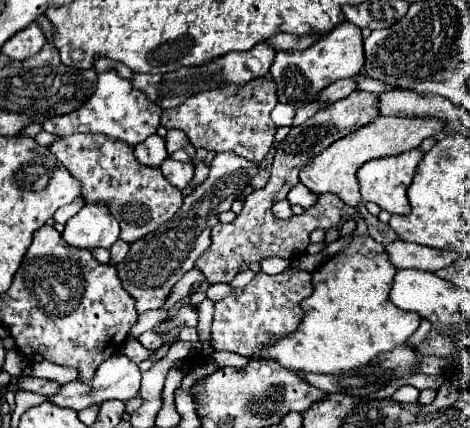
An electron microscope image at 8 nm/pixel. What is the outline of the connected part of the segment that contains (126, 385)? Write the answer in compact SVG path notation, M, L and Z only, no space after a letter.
M118 353L118 355L112 355L110 359L106 359L96 369L96 375L92 377L92 381L88 381L88 383L70 381L60 389L60 393L50 397L50 401L58 407L70 407L74 411L82 411L90 405L98 405L98 403L108 401L108 399L120 399L120 401L132 399L132 397L136 397L138 389L140 389L140 369L130 359L126 359L124 355Z

